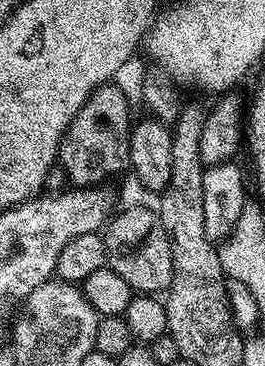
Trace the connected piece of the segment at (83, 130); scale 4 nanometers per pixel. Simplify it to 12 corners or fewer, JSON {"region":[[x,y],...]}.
{"region":[[96,88],[58,145],[74,188],[130,165],[130,102]]}

